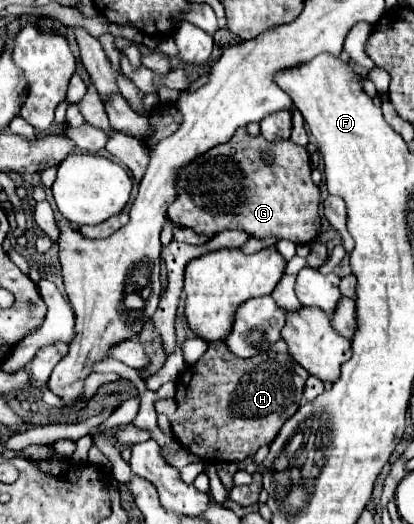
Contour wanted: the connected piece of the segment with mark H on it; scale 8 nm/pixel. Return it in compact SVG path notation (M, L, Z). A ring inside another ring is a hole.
M223 341L209 343L205 355L193 367L189 367L189 371L177 377L177 393L175 393L177 413L171 419L173 433L189 453L203 455L211 463L233 461L233 459L243 461L247 455L257 453L261 445L269 445L279 433L281 425L289 417L293 417L293 413L299 409L307 377L309 373L289 353L269 351L241 359L229 353Z

